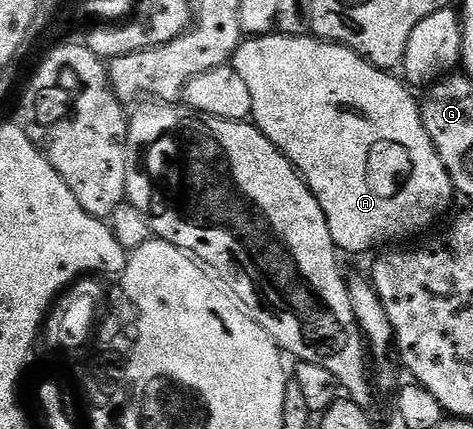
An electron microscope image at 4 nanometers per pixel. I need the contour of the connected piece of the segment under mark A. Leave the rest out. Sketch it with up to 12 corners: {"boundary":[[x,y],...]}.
{"boundary":[[313,35],[233,55],[343,254],[456,197],[399,78]]}

